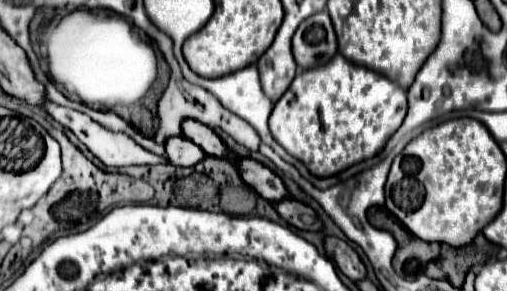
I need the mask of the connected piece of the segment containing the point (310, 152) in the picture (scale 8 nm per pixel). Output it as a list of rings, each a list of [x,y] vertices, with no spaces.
[[[337,54],[323,68],[303,70],[295,76],[291,88],[273,106],[273,112],[269,116],[269,130],[273,138],[291,156],[301,160],[313,176],[329,178],[379,154],[387,144],[387,140],[393,136],[393,132],[401,126],[405,114],[407,114],[407,94],[403,88],[399,88],[385,76],[369,68],[357,66],[345,60],[341,54]]]

